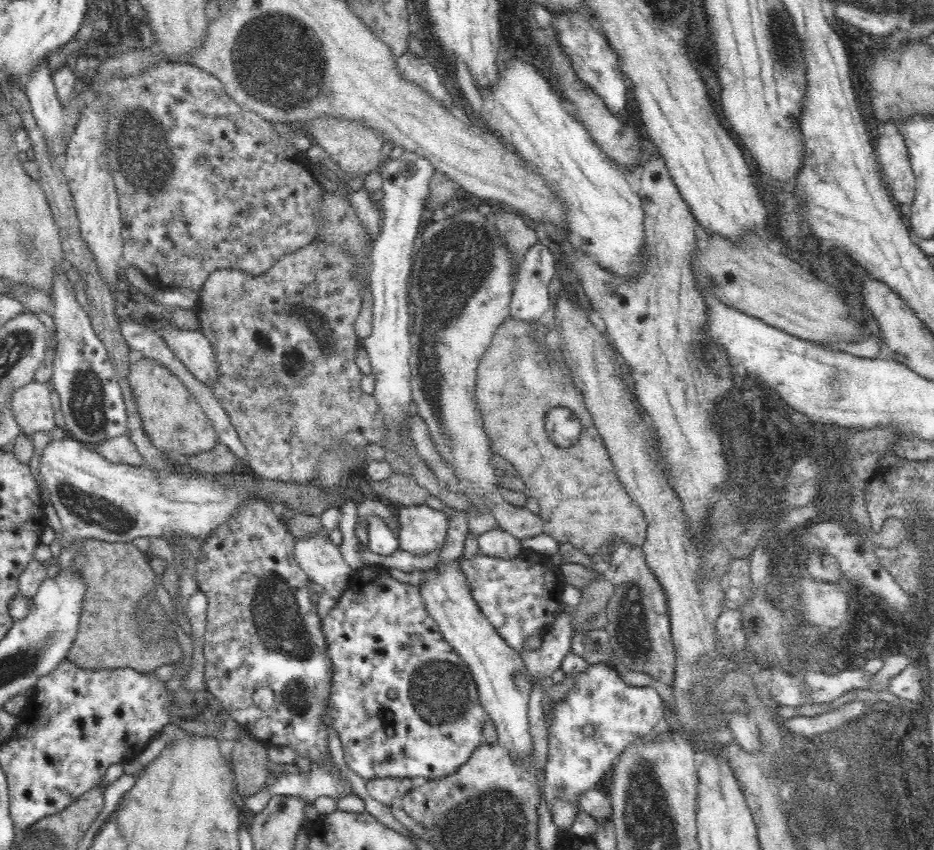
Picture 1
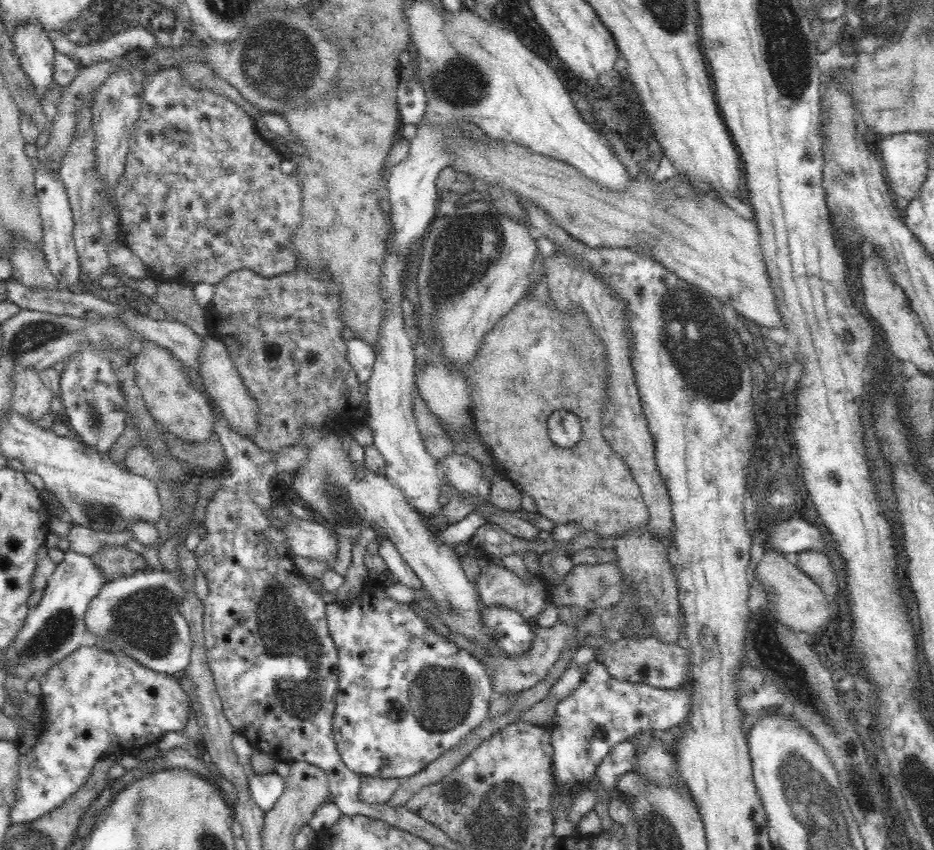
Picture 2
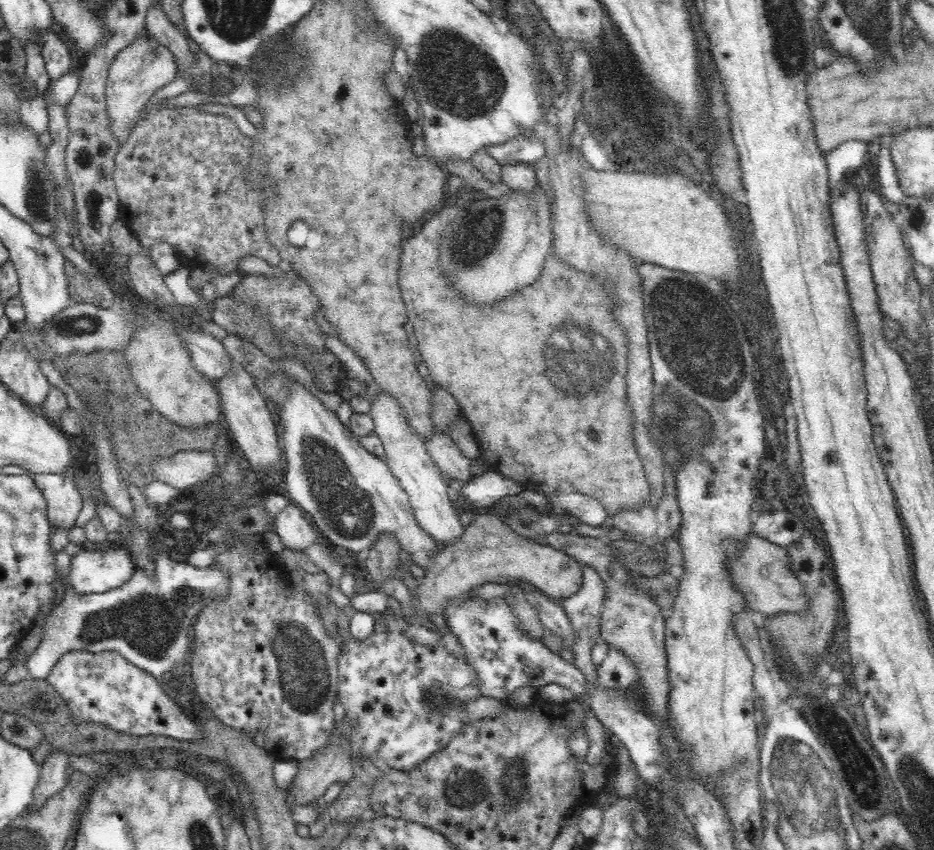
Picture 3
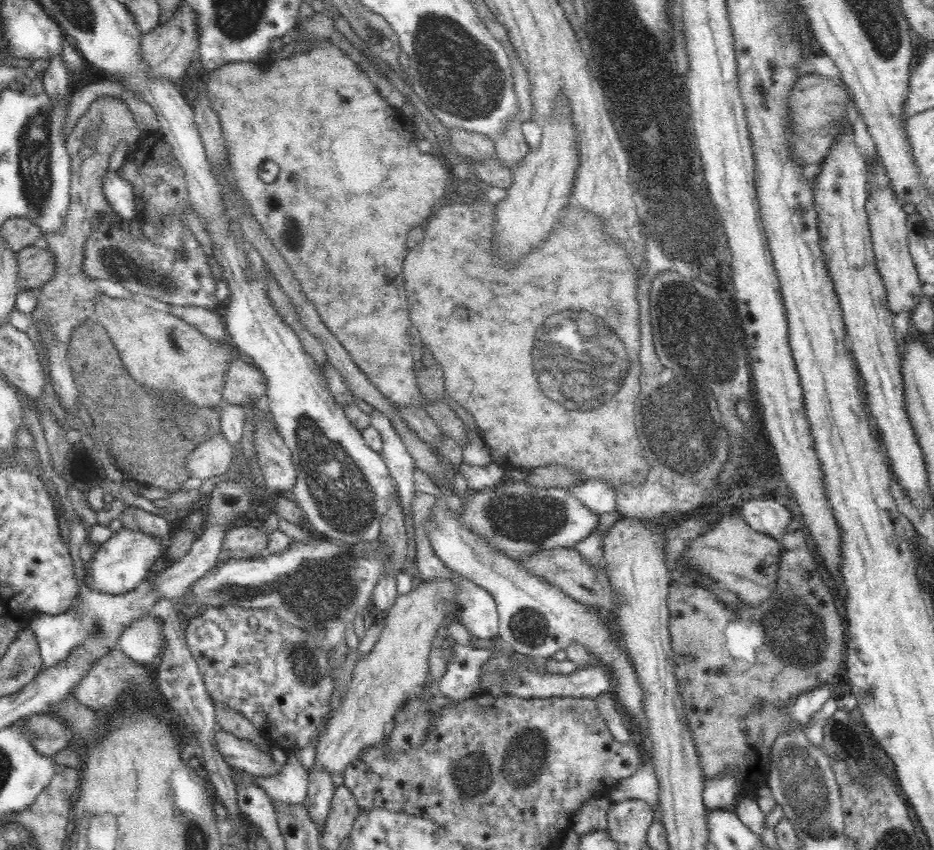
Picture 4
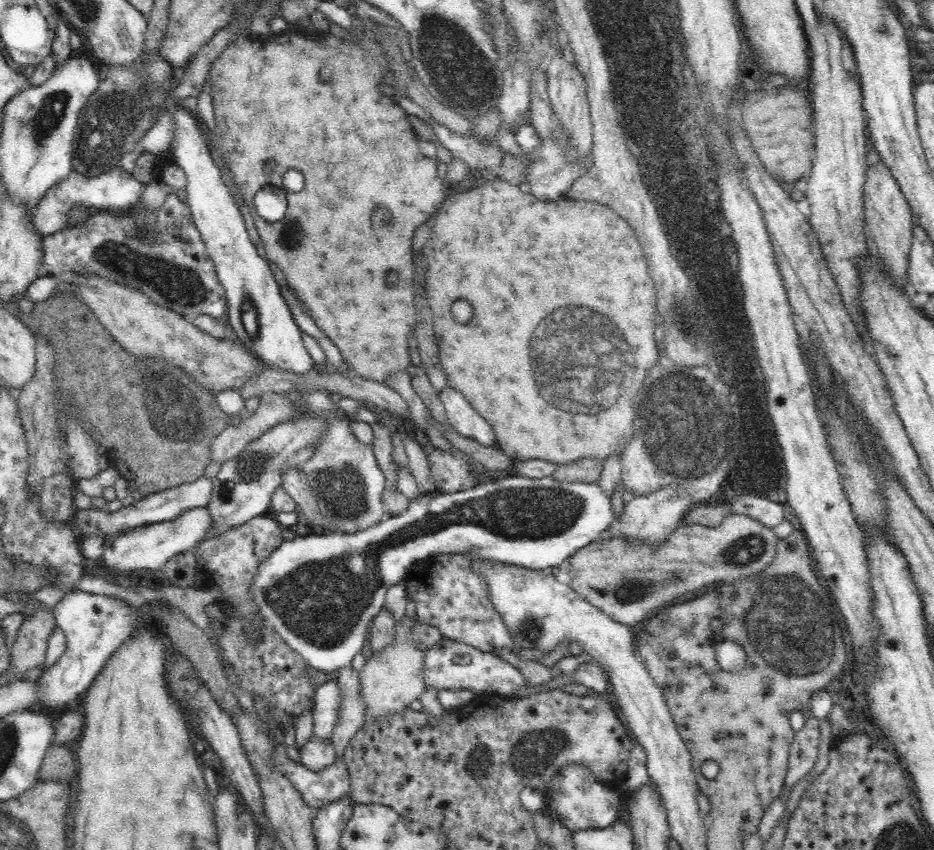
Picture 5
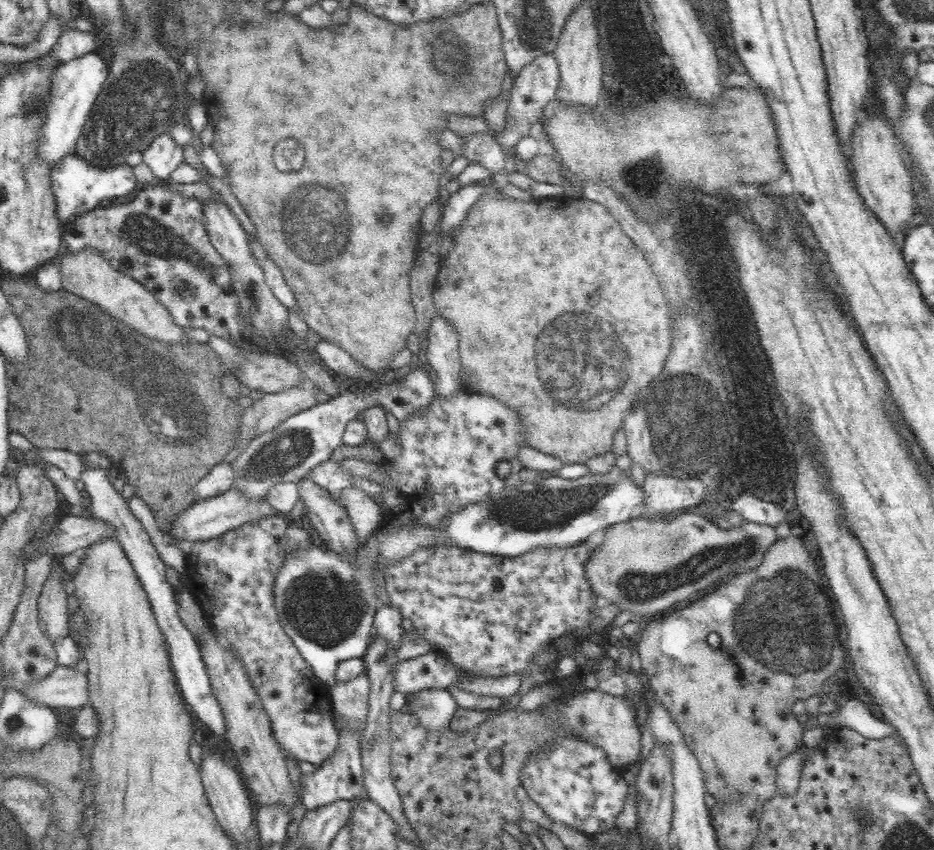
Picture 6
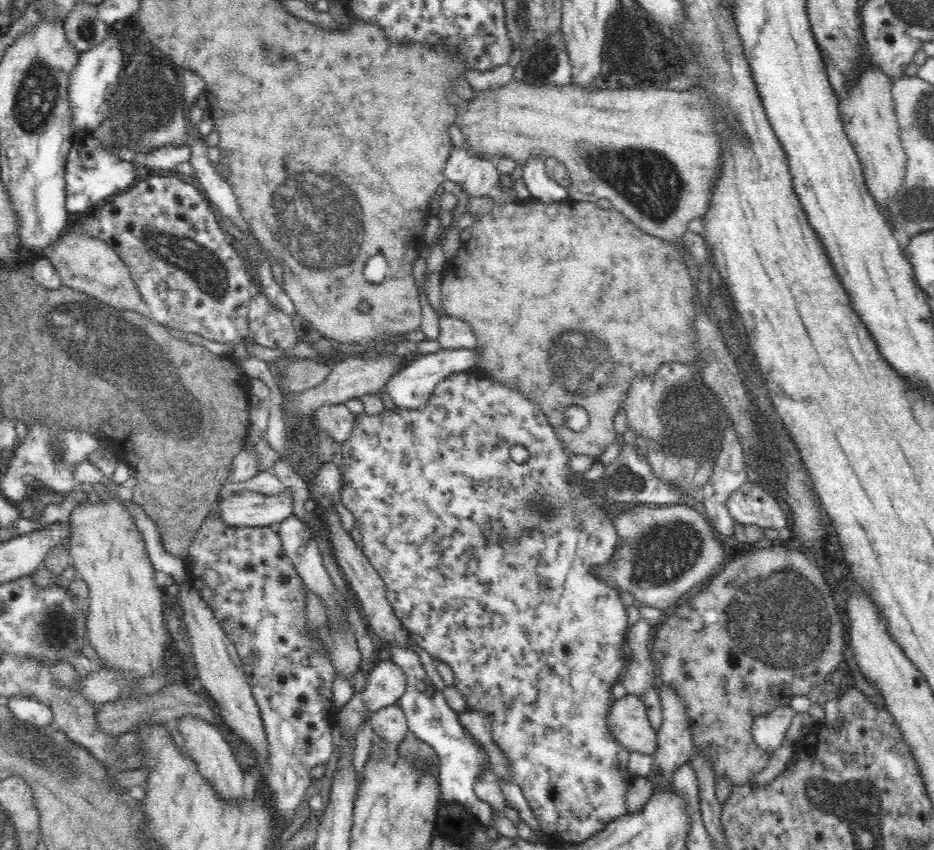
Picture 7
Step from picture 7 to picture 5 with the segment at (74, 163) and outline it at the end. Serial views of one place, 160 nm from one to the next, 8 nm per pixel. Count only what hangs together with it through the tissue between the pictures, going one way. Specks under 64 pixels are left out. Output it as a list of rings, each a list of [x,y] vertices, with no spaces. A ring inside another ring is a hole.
[[[121,166],[109,170],[100,177],[86,177],[77,170],[72,170],[63,182],[57,183],[57,186],[46,192],[41,202],[30,208],[29,219],[33,230],[40,238],[44,238],[68,226],[68,215],[74,205],[126,211],[139,206],[143,191],[144,185]]]

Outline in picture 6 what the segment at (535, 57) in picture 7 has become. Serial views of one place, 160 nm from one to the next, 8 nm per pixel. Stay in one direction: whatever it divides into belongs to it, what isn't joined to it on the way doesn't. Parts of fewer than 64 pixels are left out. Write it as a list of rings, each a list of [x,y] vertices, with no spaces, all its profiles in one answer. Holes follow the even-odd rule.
[[[554,53],[538,54],[528,66],[522,68],[522,72],[513,81],[509,104],[507,106],[507,127],[501,135],[494,138],[504,150],[505,154],[511,154],[512,148],[520,142],[520,139],[529,134],[534,124],[541,122],[544,107],[551,98],[556,98],[560,73]]]

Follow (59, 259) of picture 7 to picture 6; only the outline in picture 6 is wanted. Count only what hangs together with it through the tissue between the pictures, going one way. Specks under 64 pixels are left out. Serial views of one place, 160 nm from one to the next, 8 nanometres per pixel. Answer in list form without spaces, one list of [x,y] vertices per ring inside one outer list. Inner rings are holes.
[[[87,246],[78,253],[61,250],[59,257],[61,260],[57,265],[61,285],[69,294],[97,304],[104,312],[115,316],[149,339],[168,343],[189,342],[186,340],[186,330],[174,323],[170,311],[154,297],[154,293],[146,290],[134,277],[115,270],[92,246]]]

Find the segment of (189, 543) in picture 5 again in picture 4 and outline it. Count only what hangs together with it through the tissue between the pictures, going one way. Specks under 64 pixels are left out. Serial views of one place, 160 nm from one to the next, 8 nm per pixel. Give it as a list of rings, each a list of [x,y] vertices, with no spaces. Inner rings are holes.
[[[123,526],[117,533],[113,533],[104,544],[101,544],[97,552],[93,554],[86,567],[90,581],[87,586],[100,593],[122,595],[134,590],[138,582],[145,579],[150,567],[164,556],[167,546],[173,542],[163,538],[157,538],[141,530],[130,530]]]

